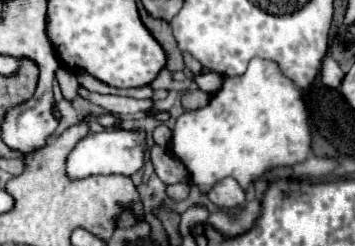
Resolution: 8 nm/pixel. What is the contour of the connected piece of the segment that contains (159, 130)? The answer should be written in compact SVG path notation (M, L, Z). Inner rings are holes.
M161 124L158 127L156 127L152 133L152 138L155 144L163 147L169 144L171 137L172 137L171 130L164 124Z

